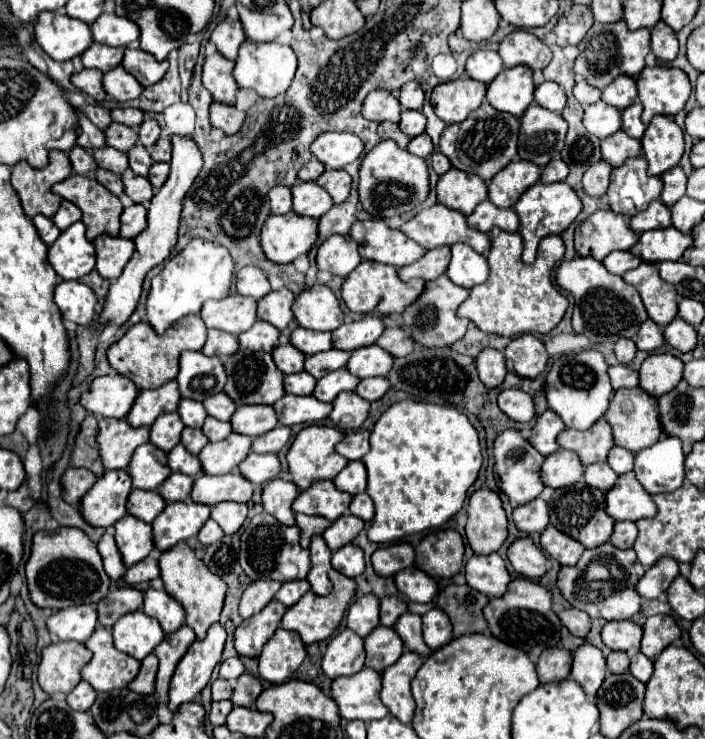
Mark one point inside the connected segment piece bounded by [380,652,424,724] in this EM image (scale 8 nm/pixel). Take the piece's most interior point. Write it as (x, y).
(396, 695)

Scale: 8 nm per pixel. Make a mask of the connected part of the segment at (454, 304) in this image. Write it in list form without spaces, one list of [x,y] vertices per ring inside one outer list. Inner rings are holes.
[[[446,274],[438,276],[436,280],[426,282],[424,292],[412,302],[412,306],[406,308],[406,312],[402,314],[404,322],[402,322],[402,330],[408,332],[408,336],[426,346],[426,348],[444,348],[444,346],[452,346],[454,342],[458,342],[468,328],[468,320],[466,318],[458,318],[456,310],[458,306],[468,298],[468,290],[462,286],[456,286],[454,282],[450,282],[450,278]]]

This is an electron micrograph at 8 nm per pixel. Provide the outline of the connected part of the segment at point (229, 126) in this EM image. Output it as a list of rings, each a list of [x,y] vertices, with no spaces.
[[[212,102],[210,104],[210,122],[216,128],[222,128],[226,134],[236,134],[244,122],[244,112],[240,112],[236,106]]]

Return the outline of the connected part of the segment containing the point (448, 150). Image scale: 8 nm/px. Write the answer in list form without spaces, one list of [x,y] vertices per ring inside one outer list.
[[[484,102],[464,122],[446,126],[446,130],[440,136],[440,152],[450,160],[454,168],[470,172],[470,174],[478,174],[480,178],[488,182],[506,164],[510,164],[516,158],[518,130],[520,130],[520,122],[516,116],[498,112],[488,102]]]

